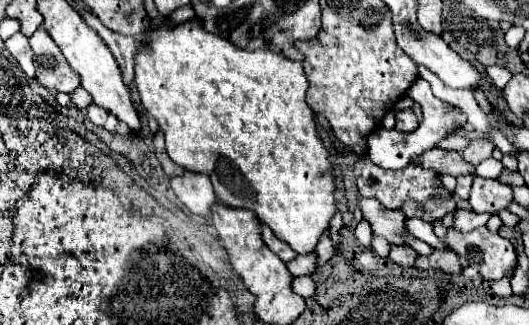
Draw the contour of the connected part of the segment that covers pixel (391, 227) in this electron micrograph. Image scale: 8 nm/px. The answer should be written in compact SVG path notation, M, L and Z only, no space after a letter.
M360 197L358 199L358 207L364 215L364 219L372 225L374 233L384 237L390 245L406 245L404 235L410 235L406 229L406 215L402 215L402 211L390 211L384 209L380 201L376 199L366 199Z

